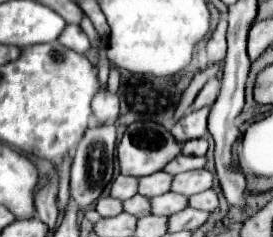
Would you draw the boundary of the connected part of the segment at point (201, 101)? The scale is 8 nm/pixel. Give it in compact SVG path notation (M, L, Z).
M211 78L211 80L209 80L205 86L203 86L203 90L199 92L199 96L195 98L193 108L211 106L211 104L217 100L217 96L219 96L219 86L221 86L221 82L219 82L217 78Z

